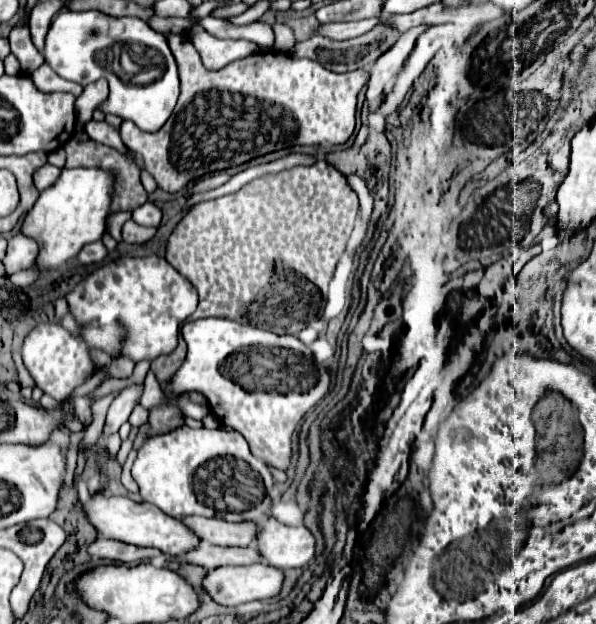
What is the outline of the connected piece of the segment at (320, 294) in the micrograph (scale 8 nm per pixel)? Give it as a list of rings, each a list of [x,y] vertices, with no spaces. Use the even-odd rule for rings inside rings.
[[[320,160],[316,162],[314,166],[296,166],[296,168],[290,168],[290,170],[284,170],[284,172],[278,172],[278,174],[268,174],[268,176],[262,176],[258,180],[252,180],[248,182],[246,186],[242,186],[238,192],[234,194],[228,194],[228,196],[222,196],[222,198],[216,198],[216,200],[208,200],[208,202],[202,202],[202,204],[196,204],[180,222],[178,226],[174,228],[174,232],[170,234],[168,238],[168,252],[166,252],[166,260],[198,290],[198,308],[192,312],[192,316],[188,320],[198,320],[198,318],[208,318],[208,316],[216,316],[216,318],[230,318],[230,320],[236,320],[240,324],[254,324],[254,326],[268,326],[270,330],[286,330],[288,332],[288,326],[292,326],[292,322],[298,322],[300,328],[304,328],[308,324],[308,320],[312,318],[318,318],[326,306],[326,296],[328,296],[328,284],[334,276],[334,270],[336,270],[336,264],[340,260],[340,256],[344,254],[346,250],[346,244],[350,240],[350,234],[354,230],[354,224],[356,224],[356,216],[358,216],[358,196],[350,190],[346,178],[334,168],[330,166],[326,160]],[[288,216],[302,216],[302,222],[298,218],[296,222],[296,230],[292,228],[292,220]]]

